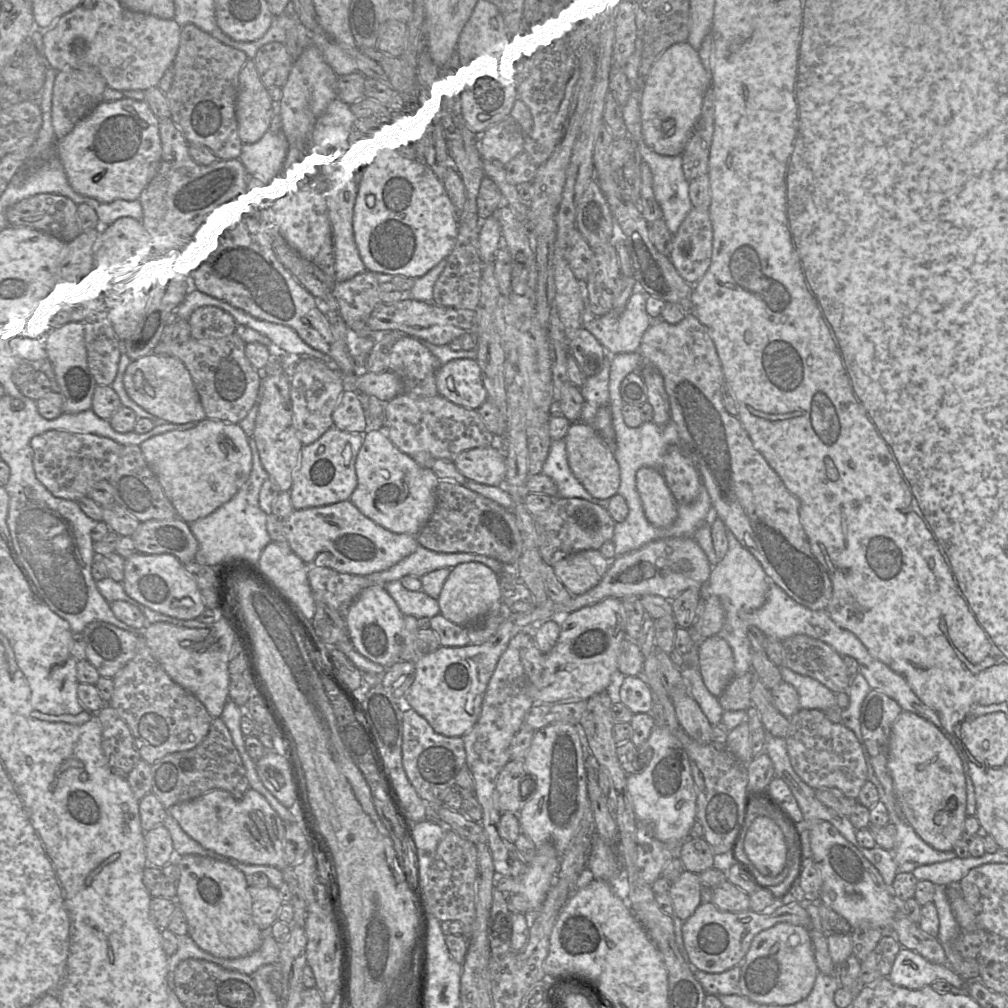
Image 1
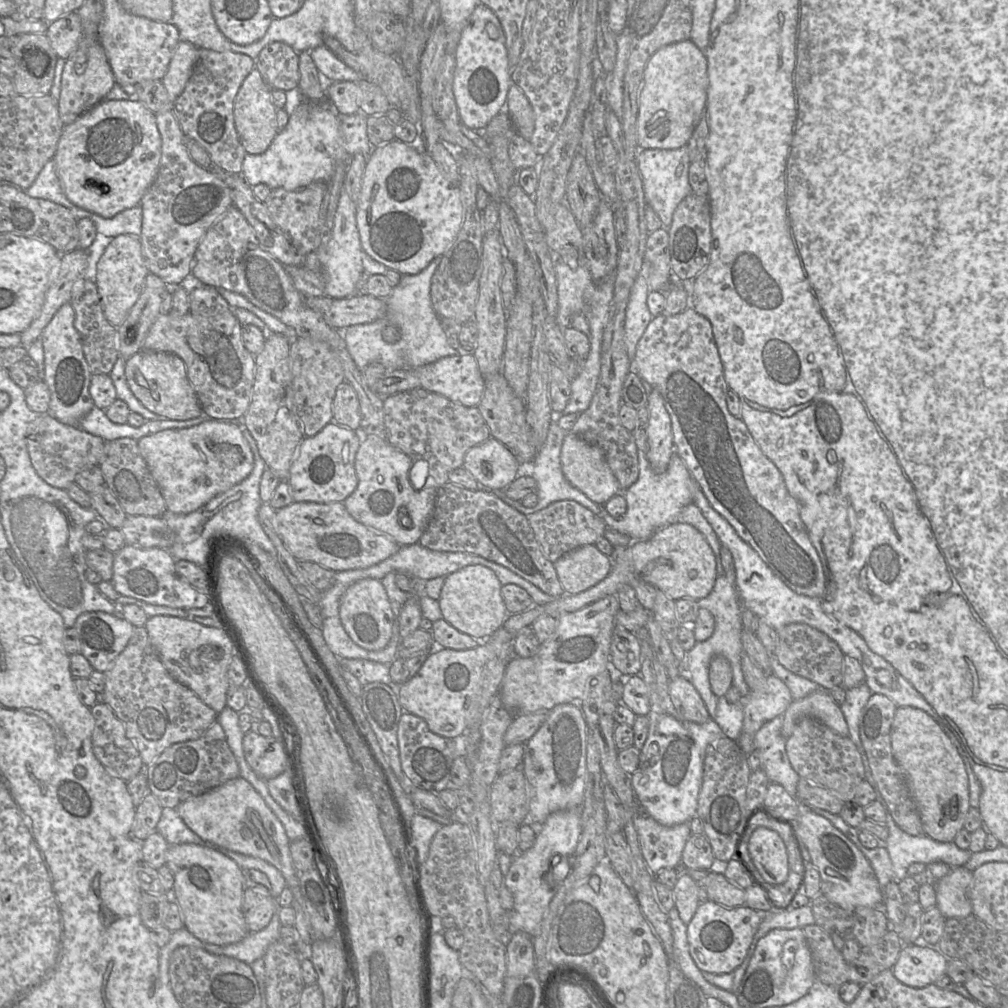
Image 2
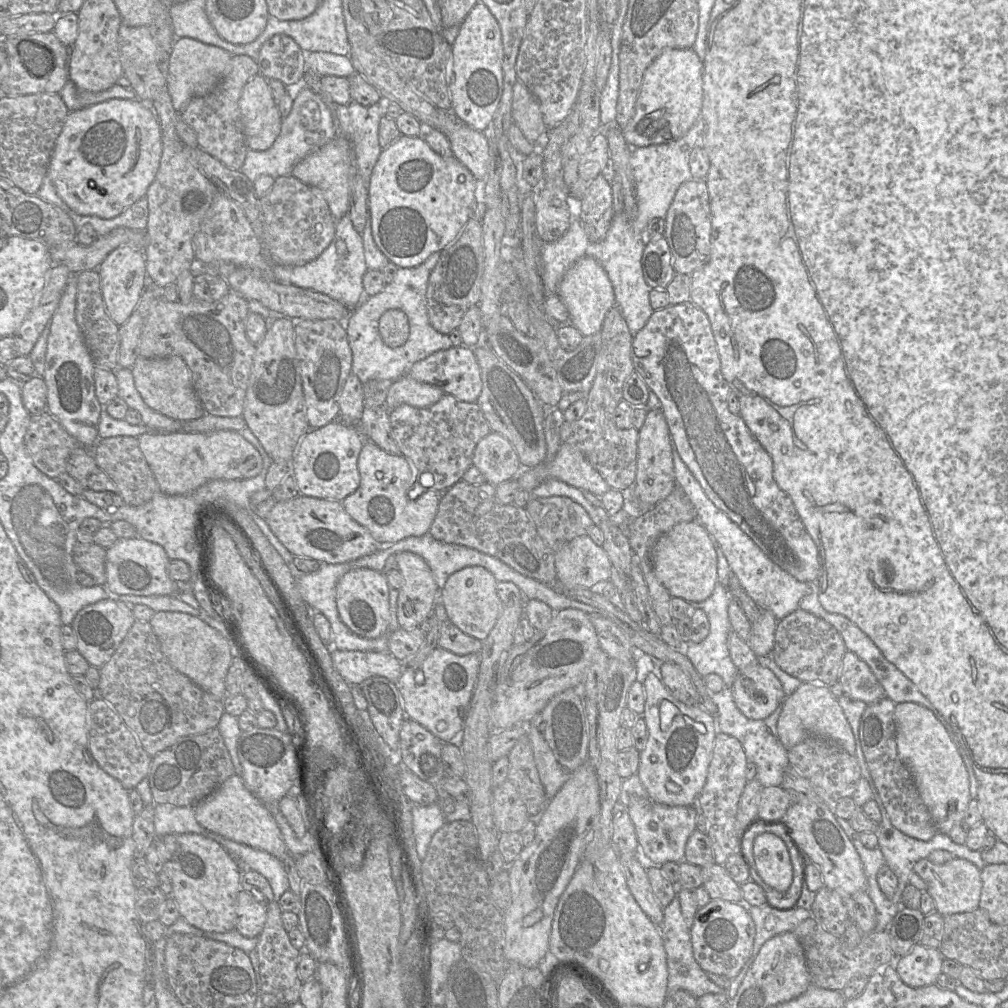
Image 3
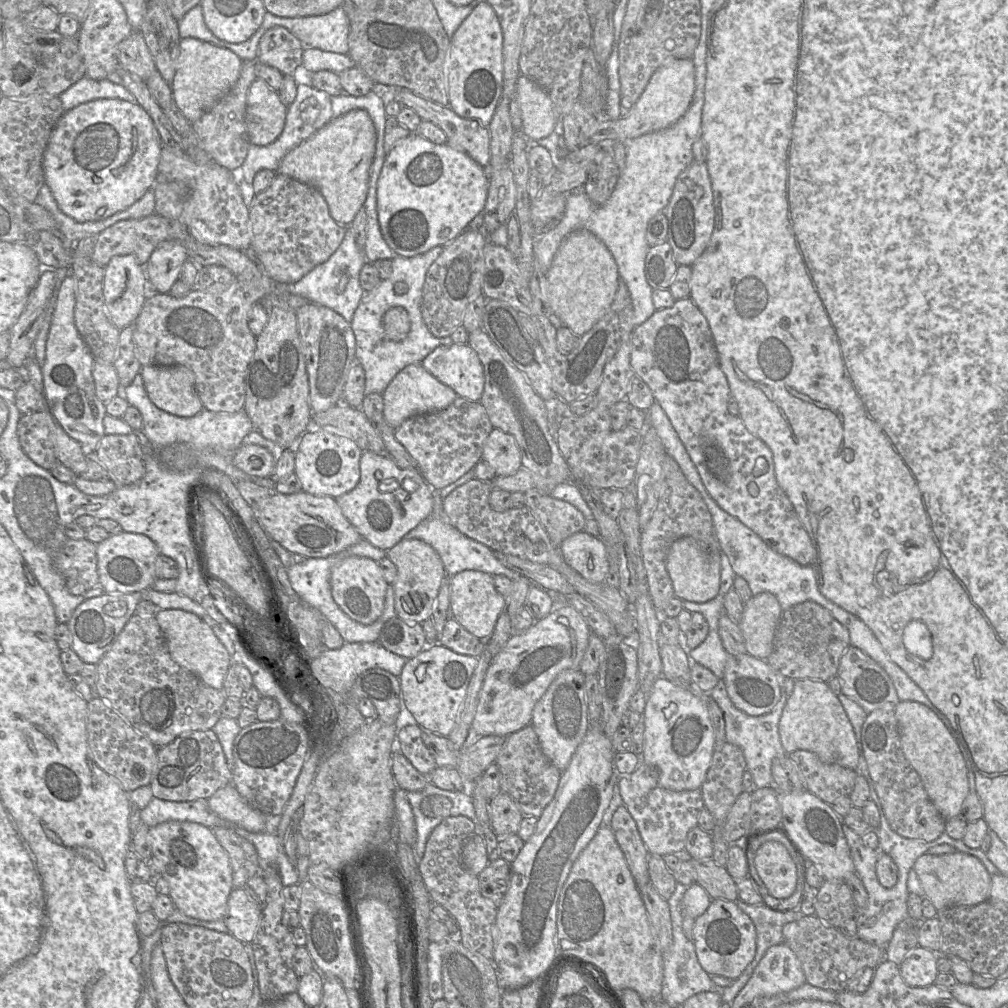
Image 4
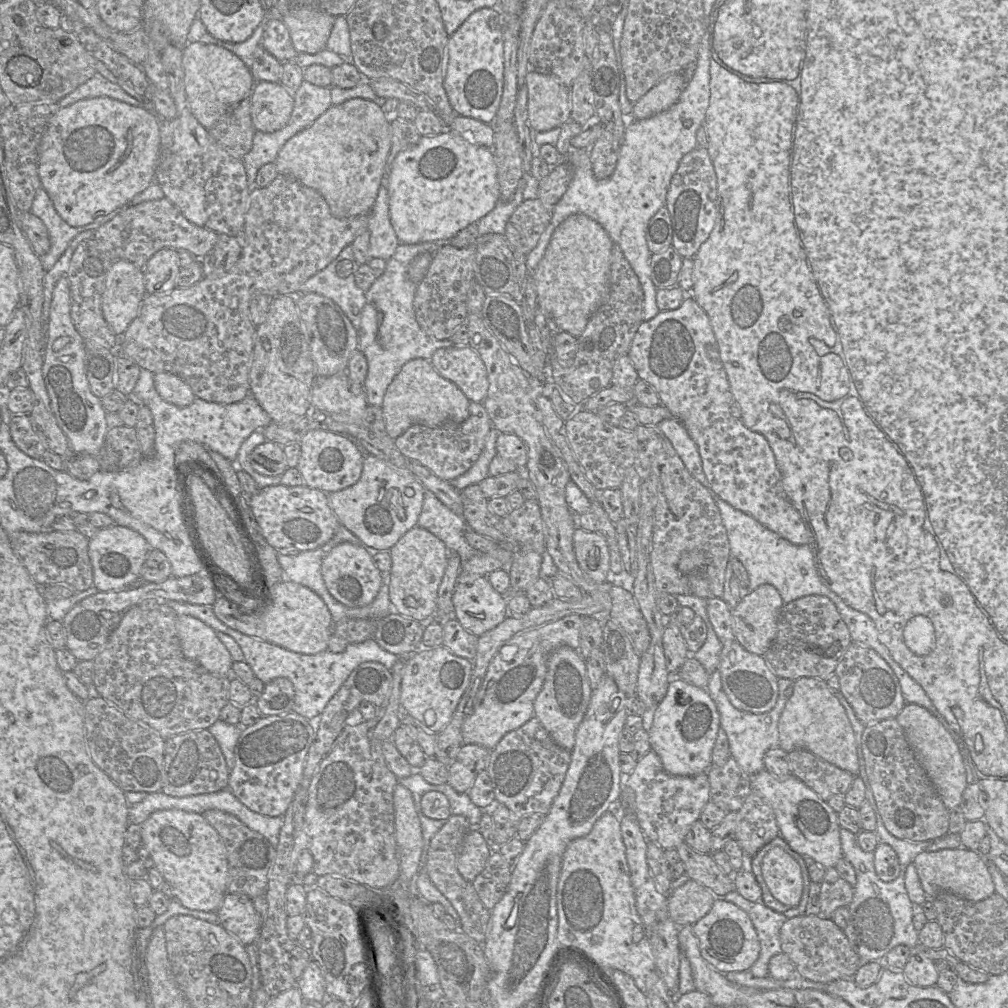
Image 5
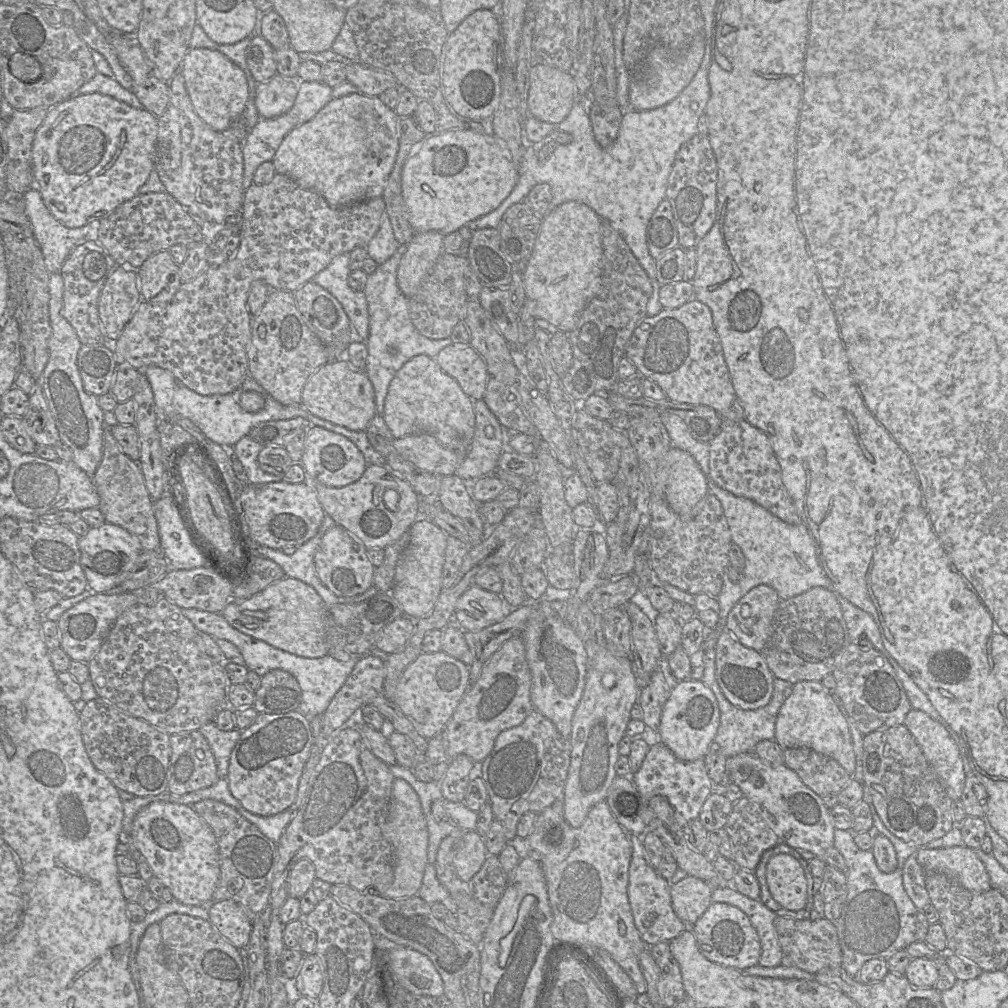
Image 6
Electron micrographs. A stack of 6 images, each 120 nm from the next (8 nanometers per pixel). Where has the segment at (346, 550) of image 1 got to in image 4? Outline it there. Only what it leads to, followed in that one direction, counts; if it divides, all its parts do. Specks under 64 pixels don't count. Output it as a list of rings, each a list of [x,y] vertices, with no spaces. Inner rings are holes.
[[[303,491],[294,494],[273,492],[256,514],[270,539],[306,558],[325,558],[363,539],[345,518],[336,499],[330,496],[314,496]]]

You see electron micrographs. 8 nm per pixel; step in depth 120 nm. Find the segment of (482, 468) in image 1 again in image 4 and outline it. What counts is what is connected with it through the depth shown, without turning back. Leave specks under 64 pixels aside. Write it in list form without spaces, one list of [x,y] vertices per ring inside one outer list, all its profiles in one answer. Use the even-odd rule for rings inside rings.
[[[493,428],[484,443],[482,461],[494,469],[496,476],[509,476],[522,468],[514,436],[497,428]]]

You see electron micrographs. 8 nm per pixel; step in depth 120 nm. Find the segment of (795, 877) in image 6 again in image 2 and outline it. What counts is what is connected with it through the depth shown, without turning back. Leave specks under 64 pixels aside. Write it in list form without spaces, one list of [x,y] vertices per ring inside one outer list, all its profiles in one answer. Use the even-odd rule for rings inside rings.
[[[763,826],[755,828],[746,848],[765,882],[781,884],[787,880],[789,852],[785,841],[777,832]]]

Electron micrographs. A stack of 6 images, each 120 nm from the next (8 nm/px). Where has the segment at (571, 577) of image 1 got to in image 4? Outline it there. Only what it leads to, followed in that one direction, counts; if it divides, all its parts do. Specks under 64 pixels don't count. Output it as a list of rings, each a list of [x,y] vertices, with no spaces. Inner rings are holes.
[[[580,531],[565,539],[559,550],[564,561],[583,578],[593,583],[605,582],[610,566],[601,538]]]

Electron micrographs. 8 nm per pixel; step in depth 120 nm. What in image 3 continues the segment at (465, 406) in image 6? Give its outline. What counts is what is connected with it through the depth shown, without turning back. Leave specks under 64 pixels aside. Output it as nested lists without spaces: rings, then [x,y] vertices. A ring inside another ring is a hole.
[[[403,375],[391,383],[386,397],[386,407],[388,412],[402,404],[426,408],[438,402],[443,395],[443,390],[438,386]]]

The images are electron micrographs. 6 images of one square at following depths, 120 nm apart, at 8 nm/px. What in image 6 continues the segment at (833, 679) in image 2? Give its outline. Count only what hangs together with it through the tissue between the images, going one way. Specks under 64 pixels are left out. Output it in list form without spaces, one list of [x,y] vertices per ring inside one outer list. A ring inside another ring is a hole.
[[[814,587],[798,596],[780,601],[774,616],[772,636],[761,653],[775,678],[794,684],[799,681],[822,681],[825,676],[832,674],[849,644],[850,635],[838,600],[827,589]]]

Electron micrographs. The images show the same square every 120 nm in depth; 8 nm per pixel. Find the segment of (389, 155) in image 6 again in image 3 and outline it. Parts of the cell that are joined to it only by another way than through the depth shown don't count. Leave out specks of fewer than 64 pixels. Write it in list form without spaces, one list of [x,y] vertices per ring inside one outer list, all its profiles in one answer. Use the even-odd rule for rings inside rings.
[[[337,136],[297,163],[290,175],[309,186],[320,189],[328,203],[331,215],[337,221],[349,211],[353,178],[356,174],[358,172],[351,146],[347,139]]]

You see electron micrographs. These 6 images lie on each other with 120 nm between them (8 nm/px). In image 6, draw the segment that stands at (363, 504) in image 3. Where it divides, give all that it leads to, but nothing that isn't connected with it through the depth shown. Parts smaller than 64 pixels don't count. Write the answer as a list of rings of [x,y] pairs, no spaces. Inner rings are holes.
[[[367,465],[360,479],[343,487],[325,486],[306,472],[304,482],[317,494],[325,514],[358,538],[367,549],[384,549],[409,531],[418,517],[420,496],[405,479],[387,465]],[[389,489],[395,490],[399,496],[398,510],[395,512],[387,509],[383,501],[384,493]]]

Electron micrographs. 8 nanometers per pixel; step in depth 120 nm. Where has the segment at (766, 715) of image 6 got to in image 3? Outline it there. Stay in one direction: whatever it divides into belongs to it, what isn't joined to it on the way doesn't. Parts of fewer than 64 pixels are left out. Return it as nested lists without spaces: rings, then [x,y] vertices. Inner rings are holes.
[[[724,687],[720,692],[711,695],[712,701],[717,706],[716,725],[719,732],[733,736],[739,740],[745,751],[748,762],[753,762],[757,767],[755,779],[763,787],[780,786],[786,768],[790,765],[788,750],[778,737],[777,722],[783,709],[783,702],[767,718],[754,720],[747,718],[736,706],[732,689]]]

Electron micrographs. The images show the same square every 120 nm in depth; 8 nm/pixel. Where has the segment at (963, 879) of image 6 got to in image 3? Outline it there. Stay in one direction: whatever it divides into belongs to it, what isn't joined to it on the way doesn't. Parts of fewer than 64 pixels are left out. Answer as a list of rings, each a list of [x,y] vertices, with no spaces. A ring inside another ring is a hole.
[[[955,857],[944,864],[934,864],[923,858],[914,864],[913,871],[926,883],[926,891],[935,902],[935,911],[942,916],[970,912],[979,908],[982,889],[981,870],[972,862]]]

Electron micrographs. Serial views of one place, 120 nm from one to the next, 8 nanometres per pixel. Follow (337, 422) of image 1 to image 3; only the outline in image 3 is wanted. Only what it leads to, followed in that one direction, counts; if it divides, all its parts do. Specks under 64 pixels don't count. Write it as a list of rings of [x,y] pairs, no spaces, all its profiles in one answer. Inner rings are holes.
[[[350,373],[339,398],[339,418],[343,423],[355,424],[361,421],[364,407],[363,383]]]

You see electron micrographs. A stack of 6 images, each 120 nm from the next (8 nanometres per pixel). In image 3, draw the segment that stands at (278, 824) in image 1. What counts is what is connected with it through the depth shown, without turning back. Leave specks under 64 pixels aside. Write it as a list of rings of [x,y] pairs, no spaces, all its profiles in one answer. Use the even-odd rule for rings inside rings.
[[[238,775],[226,779],[217,790],[192,807],[197,822],[207,830],[232,841],[264,850],[281,862],[289,854],[270,808],[245,787],[243,779]]]

